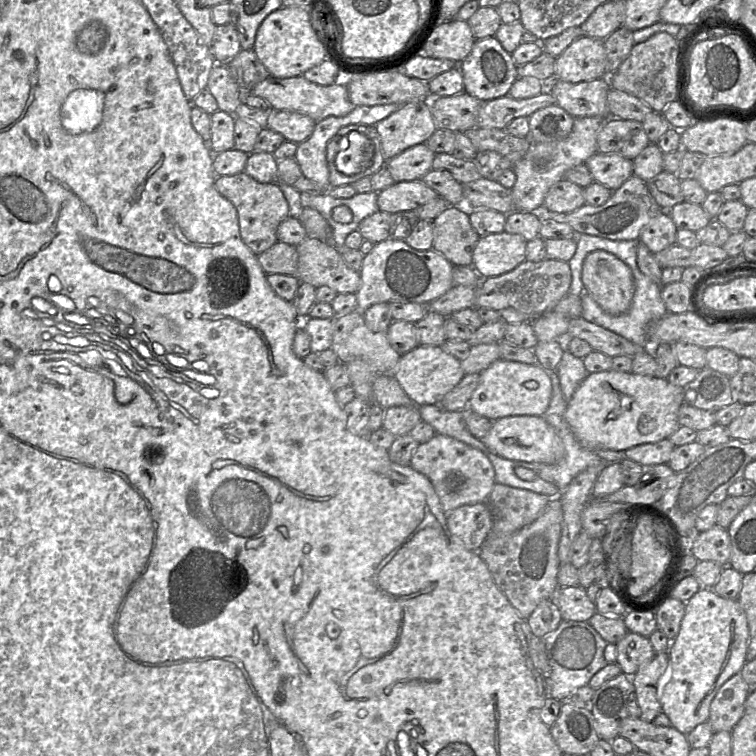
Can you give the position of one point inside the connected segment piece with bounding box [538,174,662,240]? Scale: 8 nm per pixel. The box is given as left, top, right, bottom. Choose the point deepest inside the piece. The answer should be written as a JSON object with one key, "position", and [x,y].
{"position":[630,207]}

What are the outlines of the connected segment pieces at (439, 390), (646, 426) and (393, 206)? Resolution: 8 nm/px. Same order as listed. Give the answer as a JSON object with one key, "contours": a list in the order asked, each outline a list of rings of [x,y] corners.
{"contours":[[[[419,345],[402,355],[393,373],[394,378],[417,407],[439,404],[464,375],[460,360],[443,351],[440,346],[423,345]]],[[[613,370],[588,373],[567,402],[565,420],[582,446],[619,452],[668,439],[679,427],[682,388],[657,376]]],[[[422,180],[401,181],[378,192],[377,205],[380,211],[392,214],[415,210],[438,196]]]]}

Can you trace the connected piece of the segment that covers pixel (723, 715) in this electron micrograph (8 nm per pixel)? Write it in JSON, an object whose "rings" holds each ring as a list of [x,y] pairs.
{"rings":[[[739,673],[720,687],[712,700],[708,719],[714,733],[732,731],[744,713],[748,696],[747,684]]]}

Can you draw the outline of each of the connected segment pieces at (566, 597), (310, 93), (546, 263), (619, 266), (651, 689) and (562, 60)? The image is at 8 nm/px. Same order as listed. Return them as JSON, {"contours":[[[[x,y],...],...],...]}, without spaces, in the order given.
{"contours":[[[[580,586],[558,587],[554,599],[563,620],[588,621],[597,613],[594,602]]],[[[270,75],[255,85],[252,93],[264,98],[274,110],[298,112],[309,116],[314,121],[329,116],[345,116],[356,107],[349,99],[345,84],[319,85],[308,81],[303,75],[289,78],[277,78]]],[[[543,259],[538,262],[525,260],[505,274],[481,279],[475,291],[474,308],[484,307],[497,312],[513,308],[531,318],[537,318],[550,311],[570,293],[571,282],[568,262],[558,259]]],[[[605,250],[590,252],[582,265],[584,293],[589,294],[603,311],[610,315],[626,313],[632,304],[635,281],[630,267],[614,254]]],[[[658,653],[642,666],[631,678],[643,720],[653,722],[662,712],[658,681],[665,673],[669,662],[668,653]]],[[[582,35],[555,59],[556,79],[577,83],[603,77],[609,77],[603,40]]]]}

